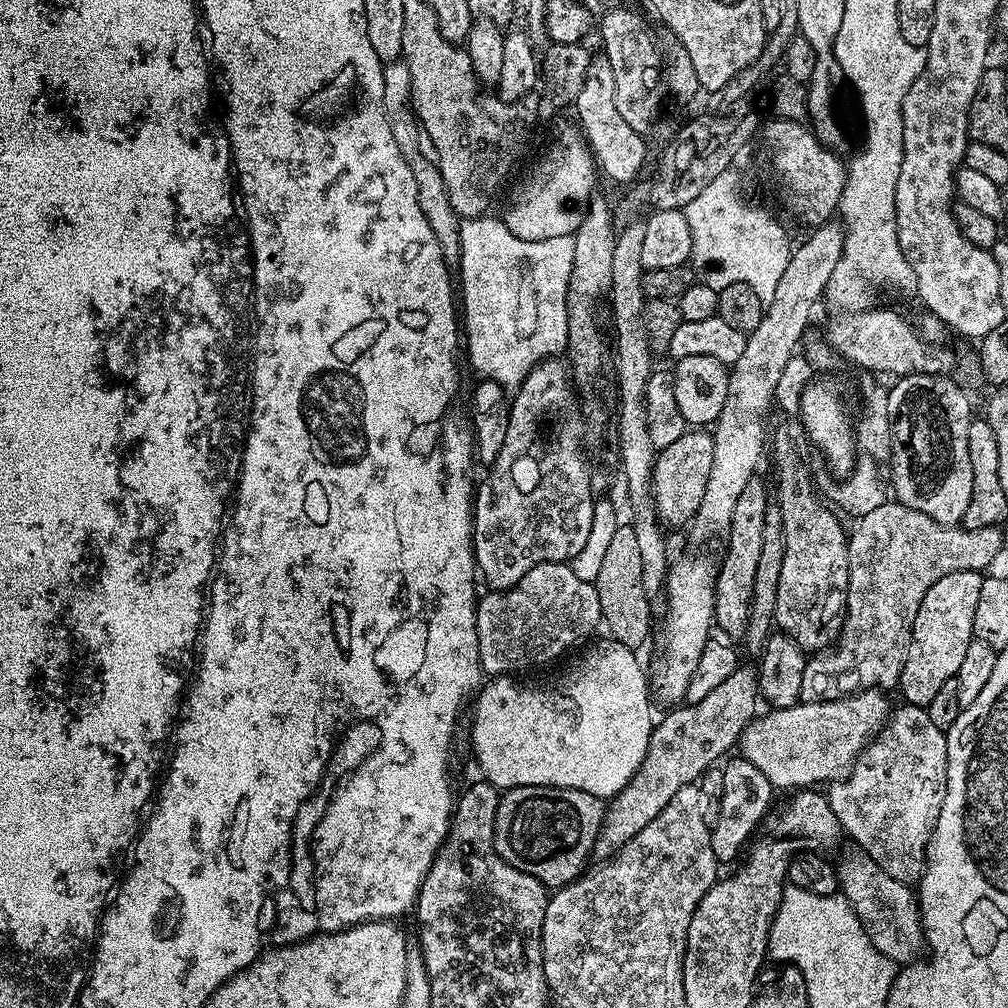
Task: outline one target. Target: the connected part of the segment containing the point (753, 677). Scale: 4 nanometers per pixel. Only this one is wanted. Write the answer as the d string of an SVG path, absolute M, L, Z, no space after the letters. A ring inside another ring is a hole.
M738 666L722 686L710 690L702 702L685 703L676 706L664 721L657 723L650 734L650 742L646 750L646 758L642 758L642 766L626 782L626 786L616 796L611 797L604 813L604 825L592 847L592 856L603 862L638 830L643 830L662 814L662 806L682 790L682 786L697 783L705 770L713 767L723 752L737 747L745 728L752 723L758 709L758 672L755 667Z

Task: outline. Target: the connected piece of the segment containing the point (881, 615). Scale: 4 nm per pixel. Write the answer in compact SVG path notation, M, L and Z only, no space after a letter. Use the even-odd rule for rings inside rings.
M885 502L875 507L870 514L859 517L855 524L856 529L851 529L848 538L848 609L844 612L844 626L841 628L840 635L831 650L825 651L823 654L813 655L805 663L802 670L802 694L800 695L801 701L804 702L810 700L840 700L844 696L851 696L865 688L876 688L877 686L884 690L895 689L899 685L906 650L910 646L914 618L918 615L918 606L922 606L922 598L926 598L926 590L930 590L930 586L934 586L934 582L938 582L938 578L946 578L946 574L950 574L954 570L970 570L971 572L988 570L984 568L990 567L995 562L996 555L999 554L1000 547L1004 544L1004 536L999 532L1001 530L999 527L970 530L955 524L934 522L934 518L926 518L926 514L918 514L918 510L910 510L895 502Z

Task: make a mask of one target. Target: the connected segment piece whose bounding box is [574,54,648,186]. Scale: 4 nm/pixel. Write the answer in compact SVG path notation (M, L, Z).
M593 55L590 70L586 70L586 82L582 82L582 91L578 94L574 111L580 121L578 127L592 150L592 158L597 169L605 172L610 179L621 186L628 186L641 175L644 159L648 156L648 148L644 145L645 137L638 130L624 121L618 114L618 102L614 102L614 70L607 56Z

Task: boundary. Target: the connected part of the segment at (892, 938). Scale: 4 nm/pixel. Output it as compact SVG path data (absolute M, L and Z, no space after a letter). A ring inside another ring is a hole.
M851 851L841 858L840 868L838 864L838 888L866 930L870 942L897 966L921 959L926 945L917 893L909 885L898 882L898 878L890 878L890 874L865 852Z

